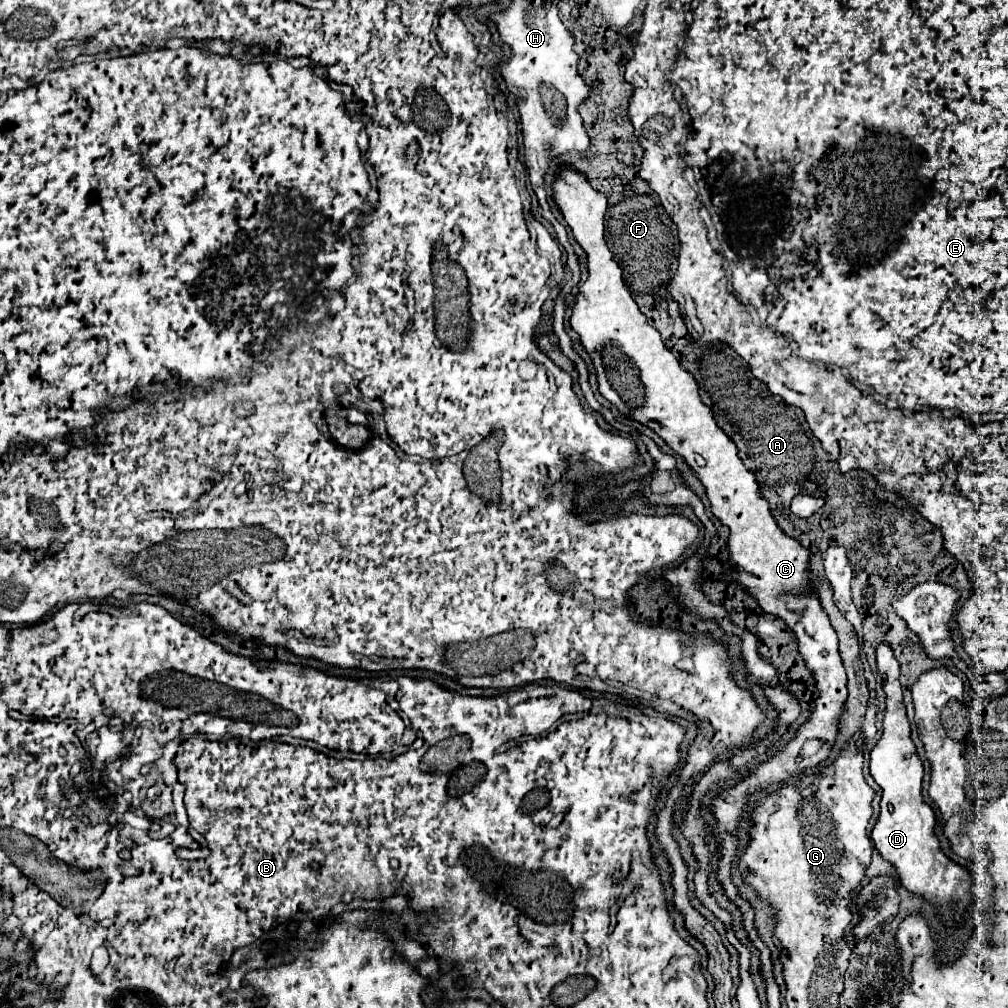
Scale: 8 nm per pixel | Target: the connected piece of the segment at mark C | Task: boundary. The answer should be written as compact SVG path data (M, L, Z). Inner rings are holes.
M561 165L559 175L567 177L567 181L553 183L553 199L571 227L575 241L587 253L589 269L587 281L575 295L569 323L581 339L581 347L591 355L599 393L615 405L623 417L639 419L685 459L705 487L711 513L729 527L727 547L739 569L739 585L757 599L765 613L785 621L797 637L799 651L823 651L823 655L827 655L827 643L837 639L837 635L827 635L827 631L835 631L827 613L813 593L803 591L809 581L809 551L779 529L769 513L769 503L759 497L759 485L753 473L747 471L739 459L735 443L717 427L711 409L701 403L695 379L681 369L675 355L663 345L659 331L647 323L625 287L621 267L613 261L603 237L607 197L593 189L587 177L573 167ZM631 387L643 387L641 403L631 401Z

